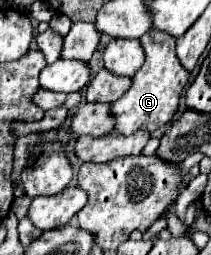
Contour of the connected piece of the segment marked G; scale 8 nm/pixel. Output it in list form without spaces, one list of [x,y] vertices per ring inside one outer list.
[[[152,29],[140,37],[140,43],[144,47],[146,61],[132,77],[132,85],[126,91],[126,95],[122,95],[116,103],[110,105],[110,111],[116,117],[116,123],[114,123],[116,135],[132,135],[138,129],[152,133],[164,127],[168,121],[172,121],[178,111],[182,89],[190,77],[190,73],[180,65],[176,57],[176,51],[174,51],[176,39],[172,35]]]

